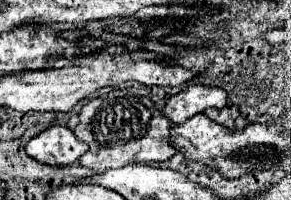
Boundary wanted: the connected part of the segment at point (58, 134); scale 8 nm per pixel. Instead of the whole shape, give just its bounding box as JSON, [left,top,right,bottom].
[25,126,87,166]

